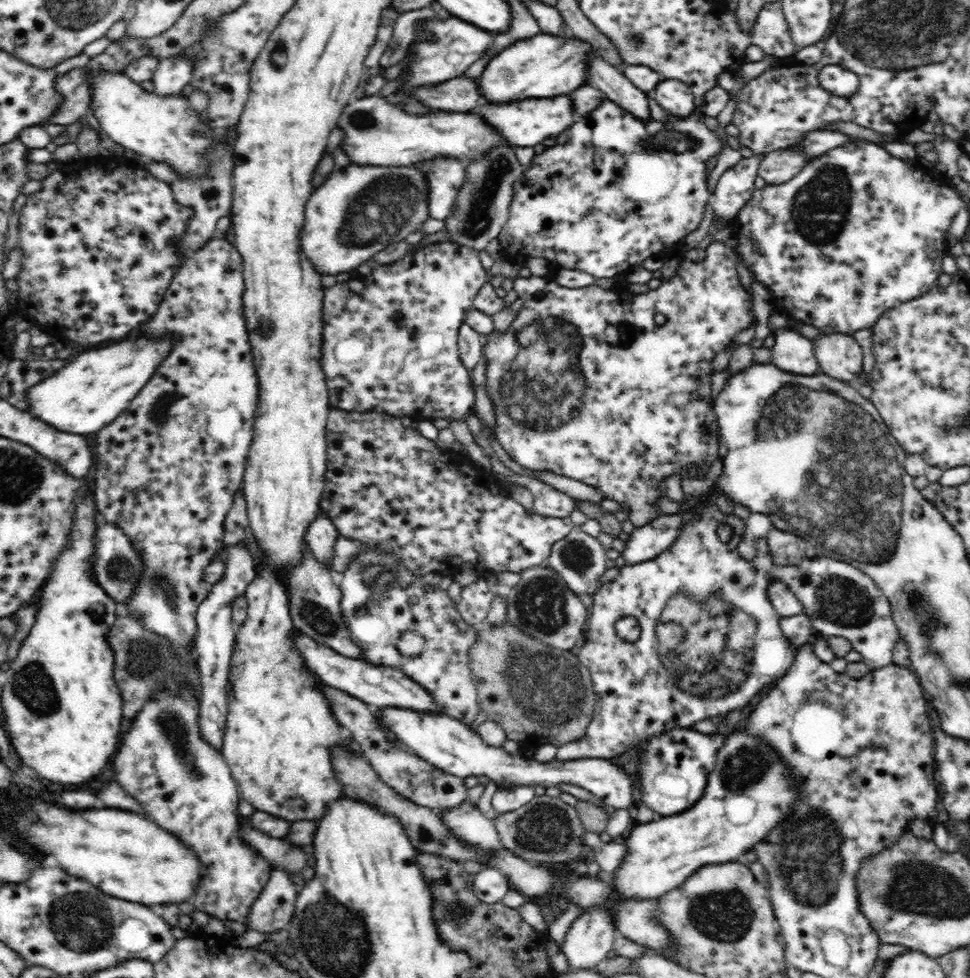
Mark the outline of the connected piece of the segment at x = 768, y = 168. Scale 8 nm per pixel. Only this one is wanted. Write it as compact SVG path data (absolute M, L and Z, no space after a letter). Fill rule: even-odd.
M791 147L766 153L760 162L758 176L764 178L767 185L784 184L800 172L808 160L808 156L805 156L801 150L797 152L796 148Z

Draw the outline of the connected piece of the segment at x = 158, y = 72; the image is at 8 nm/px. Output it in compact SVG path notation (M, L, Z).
M180 56L162 59L155 70L151 81L158 96L174 96L180 94L182 88L190 82L192 76L192 59Z

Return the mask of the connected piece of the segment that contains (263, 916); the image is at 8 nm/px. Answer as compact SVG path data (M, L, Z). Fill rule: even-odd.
M274 868L269 883L260 890L248 914L246 928L258 932L276 932L287 929L294 916L296 884L281 869Z

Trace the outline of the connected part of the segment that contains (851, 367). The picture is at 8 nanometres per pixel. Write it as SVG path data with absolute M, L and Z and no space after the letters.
M822 334L813 342L818 363L815 374L827 374L834 380L856 386L862 370L862 347L852 334Z

